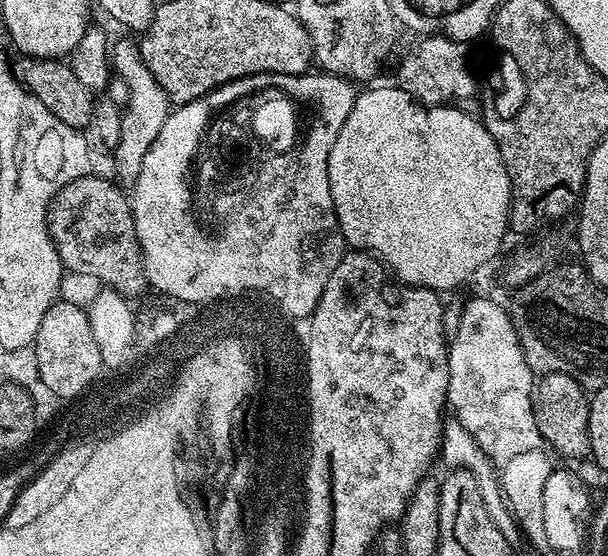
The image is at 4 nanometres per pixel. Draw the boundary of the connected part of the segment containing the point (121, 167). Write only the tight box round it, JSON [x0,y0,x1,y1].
[110,38,171,186]

